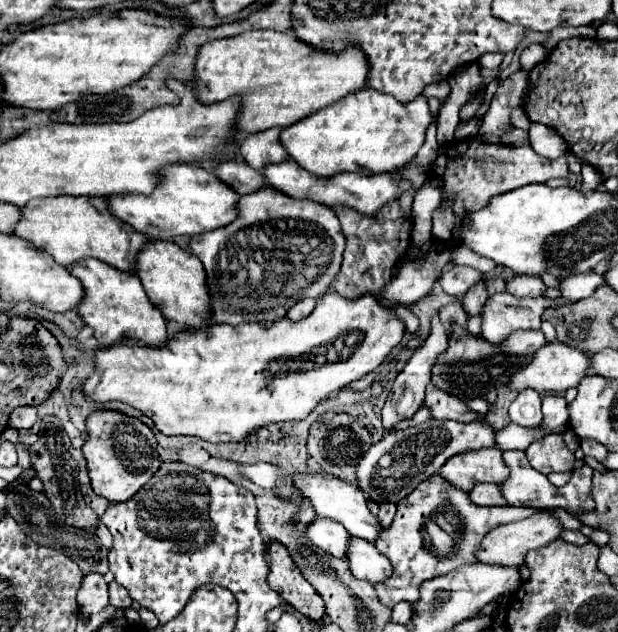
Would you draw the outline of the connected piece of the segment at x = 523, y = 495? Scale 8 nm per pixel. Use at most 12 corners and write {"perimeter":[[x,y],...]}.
{"perimeter":[[505,451],[511,477],[501,483],[509,505],[595,509],[591,467],[577,467],[553,487],[523,451]]}

